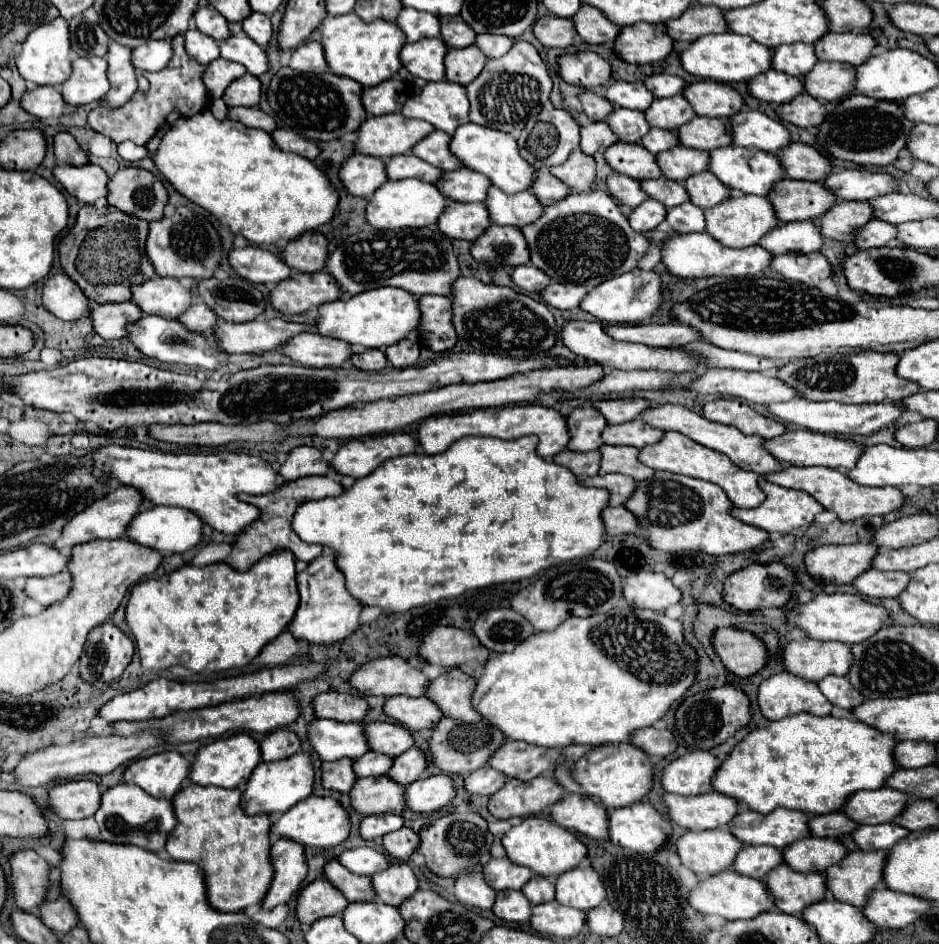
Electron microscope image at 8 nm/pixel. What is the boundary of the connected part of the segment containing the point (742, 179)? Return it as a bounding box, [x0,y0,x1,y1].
[709,145,785,195]

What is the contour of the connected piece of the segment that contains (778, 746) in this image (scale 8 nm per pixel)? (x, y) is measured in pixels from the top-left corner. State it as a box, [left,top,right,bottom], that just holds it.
[713,713,899,815]

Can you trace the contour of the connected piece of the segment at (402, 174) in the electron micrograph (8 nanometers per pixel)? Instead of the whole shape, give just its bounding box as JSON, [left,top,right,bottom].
[387,153,443,183]

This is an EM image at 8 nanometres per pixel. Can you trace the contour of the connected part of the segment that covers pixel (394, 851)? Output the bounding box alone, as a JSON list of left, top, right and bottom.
[383,827,419,861]

